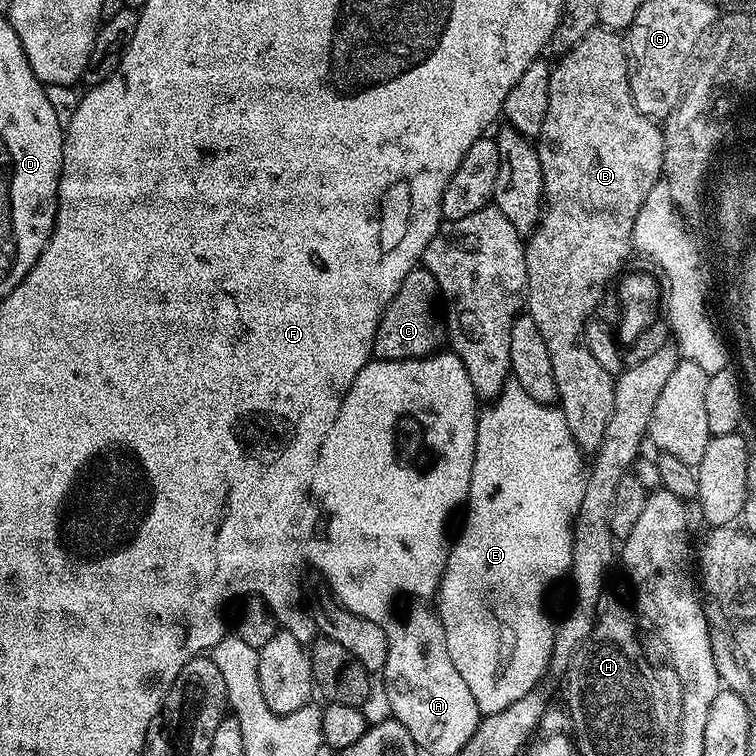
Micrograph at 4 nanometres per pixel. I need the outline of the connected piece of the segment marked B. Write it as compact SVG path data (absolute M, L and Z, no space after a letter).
M598 26L578 42L578 46L563 53L560 60L550 71L550 102L546 106L546 122L542 122L542 130L535 141L538 162L542 166L542 178L544 179L544 199L546 207L542 213L542 219L536 225L536 229L527 237L524 245L524 257L526 258L526 274L532 272L532 288L603 288L607 293L610 285L621 275L624 267L624 259L633 255L632 231L634 222L638 218L638 210L642 202L650 194L662 176L663 158L663 134L662 128L655 120L649 120L636 111L632 101L632 91L628 85L628 67L624 58L623 39L613 29Z

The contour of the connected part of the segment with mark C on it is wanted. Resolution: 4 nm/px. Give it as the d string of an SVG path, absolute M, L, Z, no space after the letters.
M418 266L406 274L402 286L398 286L398 294L394 294L390 306L386 306L374 334L372 355L378 360L419 360L421 356L433 355L445 340L446 328L438 311L434 274Z

